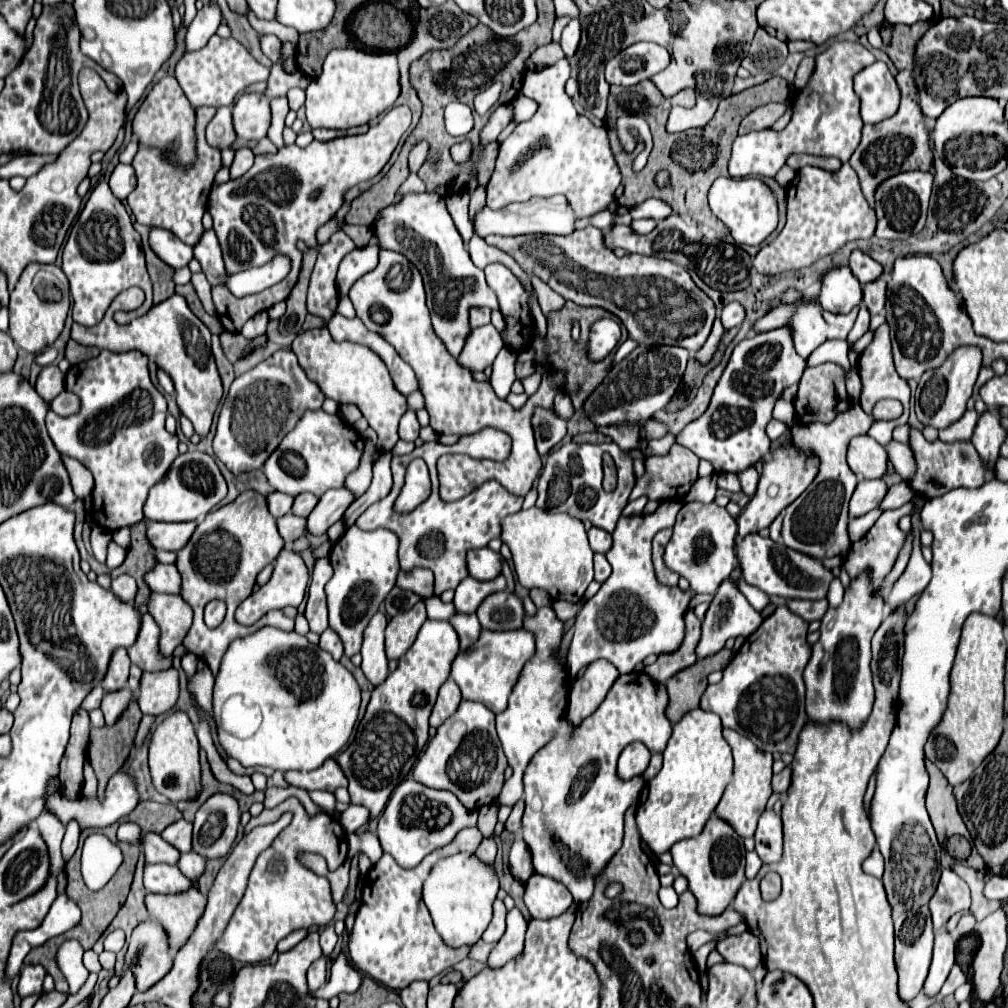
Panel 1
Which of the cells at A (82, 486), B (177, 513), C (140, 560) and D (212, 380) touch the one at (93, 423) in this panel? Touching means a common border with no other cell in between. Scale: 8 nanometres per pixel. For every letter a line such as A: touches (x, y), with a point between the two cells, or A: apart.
A: touches (84, 467)
B: touches (157, 483)
C: touches (136, 522)
D: touches (127, 350)

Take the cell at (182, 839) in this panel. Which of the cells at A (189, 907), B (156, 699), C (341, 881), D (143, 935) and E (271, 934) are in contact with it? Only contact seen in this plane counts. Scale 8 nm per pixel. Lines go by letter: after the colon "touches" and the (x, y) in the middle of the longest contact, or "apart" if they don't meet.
A: apart
B: apart
C: apart
D: apart
E: apart

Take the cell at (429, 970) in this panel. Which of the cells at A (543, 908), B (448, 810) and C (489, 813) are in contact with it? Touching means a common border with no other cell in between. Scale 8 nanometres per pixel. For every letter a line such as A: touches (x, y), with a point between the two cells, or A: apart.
A: apart
B: touches (429, 853)
C: touches (480, 831)

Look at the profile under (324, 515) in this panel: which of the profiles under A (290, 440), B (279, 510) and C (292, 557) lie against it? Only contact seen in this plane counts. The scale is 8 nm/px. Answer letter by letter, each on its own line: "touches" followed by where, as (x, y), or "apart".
A: touches (331, 489)
B: apart
C: apart

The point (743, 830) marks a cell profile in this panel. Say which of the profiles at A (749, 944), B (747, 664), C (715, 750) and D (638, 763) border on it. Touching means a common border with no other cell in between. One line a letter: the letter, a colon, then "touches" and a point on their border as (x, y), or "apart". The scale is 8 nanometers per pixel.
A: apart
B: touches (748, 739)
C: touches (733, 768)
D: apart

